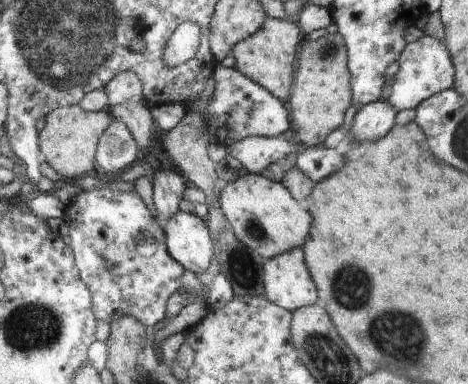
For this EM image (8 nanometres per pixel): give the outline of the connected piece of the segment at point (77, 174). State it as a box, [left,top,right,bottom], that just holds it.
[41,104,116,181]

